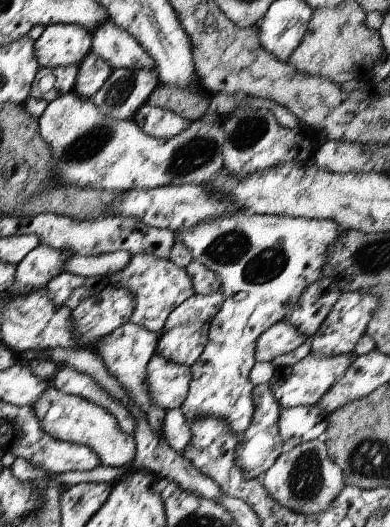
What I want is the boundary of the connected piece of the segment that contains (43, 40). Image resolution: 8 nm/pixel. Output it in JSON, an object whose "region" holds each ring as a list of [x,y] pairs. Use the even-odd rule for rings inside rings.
{"region":[[[58,23],[46,26],[38,39],[33,41],[34,58],[39,67],[58,68],[78,65],[90,52],[91,35],[88,29],[75,24]]]}

